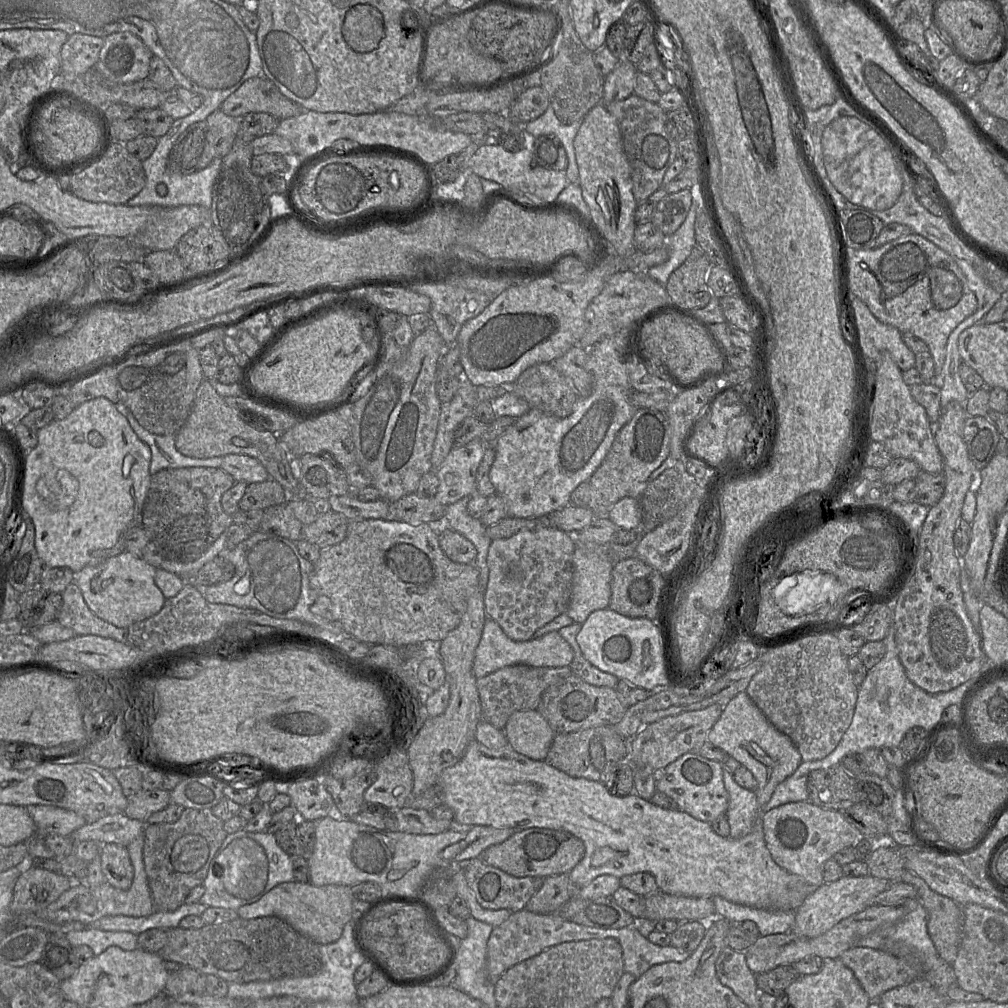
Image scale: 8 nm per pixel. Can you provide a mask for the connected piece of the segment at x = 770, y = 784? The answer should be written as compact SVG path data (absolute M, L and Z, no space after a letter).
M746 691L735 695L707 734L707 741L749 769L757 781L758 803L765 806L776 786L792 775L802 762L801 754L786 734L775 728L754 704Z

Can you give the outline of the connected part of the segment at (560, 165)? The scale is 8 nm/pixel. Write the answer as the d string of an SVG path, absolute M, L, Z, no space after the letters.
M554 134L535 137L531 153L536 165L548 170L565 171L567 154L562 142Z

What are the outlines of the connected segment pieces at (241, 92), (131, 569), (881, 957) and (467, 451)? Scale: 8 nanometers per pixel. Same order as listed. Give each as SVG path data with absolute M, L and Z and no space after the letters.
M264 76L252 77L243 82L222 102L220 109L235 118L242 118L251 112L262 112L278 120L295 117L303 111Z
M128 551L112 556L95 566L86 566L74 573L88 608L101 619L116 627L128 627L157 614L166 598L155 584L156 567Z
M853 946L839 960L848 967L870 1000L879 1000L886 991L917 979L917 971L894 955L881 950Z
M471 441L461 446L453 447L435 474L439 486L434 499L442 505L449 506L465 496L476 494L476 472L484 455L484 448L488 442Z

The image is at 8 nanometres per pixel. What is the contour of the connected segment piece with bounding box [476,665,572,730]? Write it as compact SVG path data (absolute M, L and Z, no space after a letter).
M527 665L506 666L487 674L476 680L481 704L481 719L502 730L513 712L537 710L545 690L571 674L569 666L530 667Z

